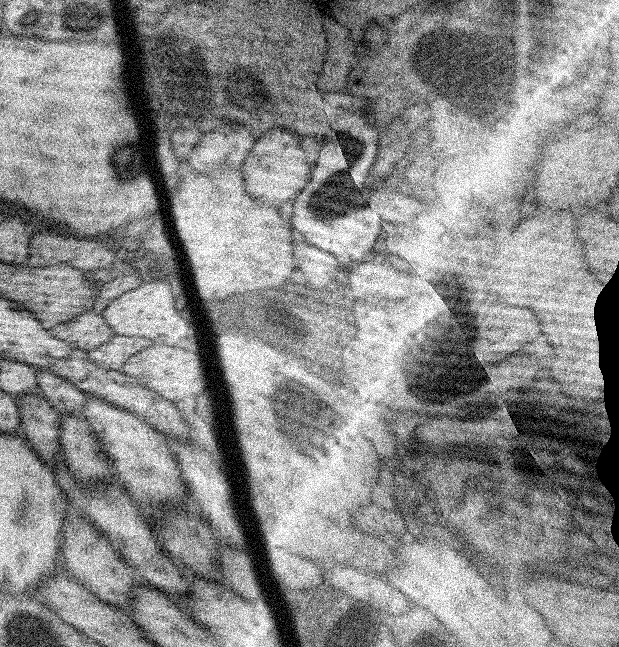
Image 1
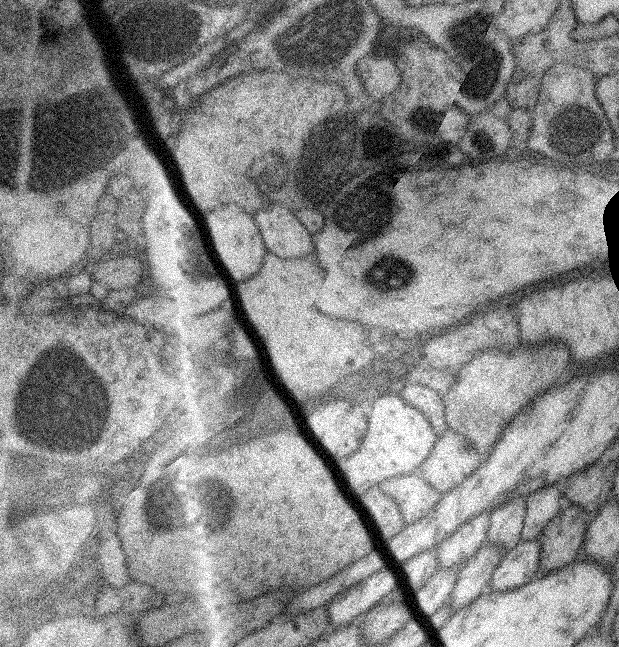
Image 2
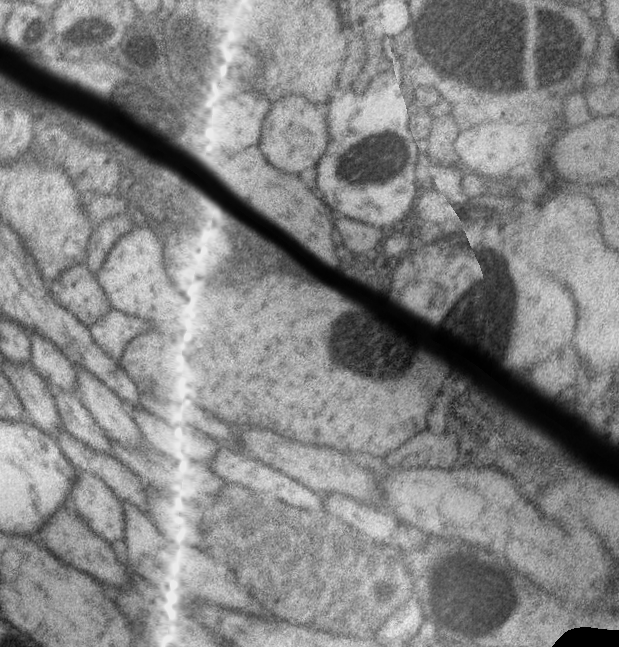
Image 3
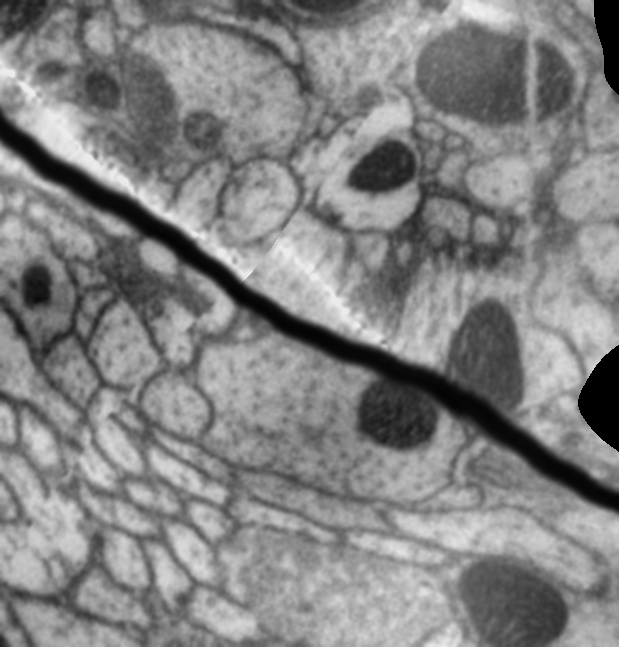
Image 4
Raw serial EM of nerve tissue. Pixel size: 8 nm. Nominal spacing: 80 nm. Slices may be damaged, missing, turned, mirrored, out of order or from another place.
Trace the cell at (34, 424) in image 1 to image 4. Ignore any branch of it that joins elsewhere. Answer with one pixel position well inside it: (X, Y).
(27, 485)

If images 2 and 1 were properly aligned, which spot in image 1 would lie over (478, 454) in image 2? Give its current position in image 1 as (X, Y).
(57, 322)

